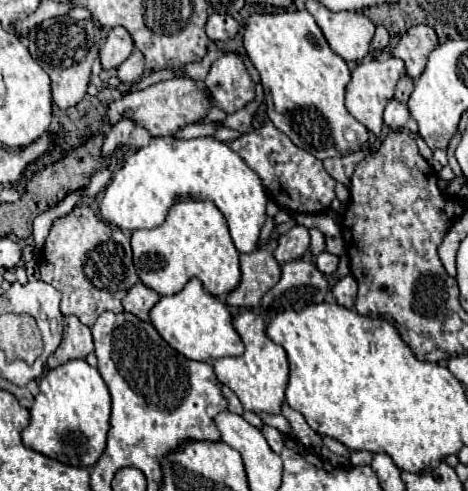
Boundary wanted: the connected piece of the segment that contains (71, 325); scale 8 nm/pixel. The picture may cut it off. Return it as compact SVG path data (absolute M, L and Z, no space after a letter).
M64 316L64 338L58 350L48 358L48 368L56 368L74 358L86 358L94 352L92 332L76 316Z

